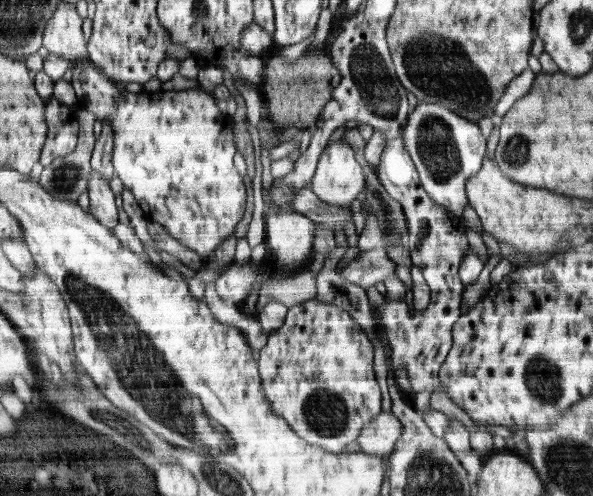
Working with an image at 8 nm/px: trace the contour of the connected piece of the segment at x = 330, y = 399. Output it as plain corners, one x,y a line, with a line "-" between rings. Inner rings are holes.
312,298
300,305
289,307
284,323
278,329
271,331
268,335
266,345
260,349
259,366
260,375
263,376
264,394
271,400
272,411
282,416
282,418
287,419
287,422
295,428
295,431
302,439
307,440
309,444
318,446
328,453
342,454
344,453
344,447
346,447
348,443
356,441
364,425
372,421
380,411
382,411
382,409
380,409
380,401
382,401
382,397
380,397
380,385
378,385
376,375
374,375
374,361
372,361
372,359
374,359
374,347
372,347
372,342
370,342
362,326
350,317
348,311
344,311
344,309
340,309
340,307
336,305
322,303
322,301

